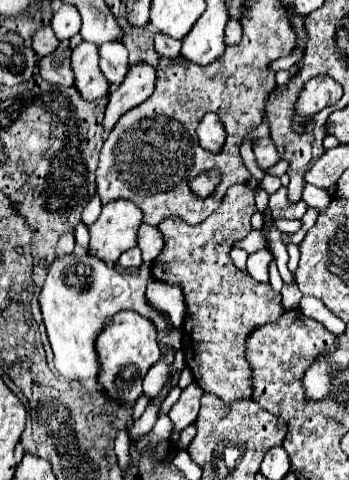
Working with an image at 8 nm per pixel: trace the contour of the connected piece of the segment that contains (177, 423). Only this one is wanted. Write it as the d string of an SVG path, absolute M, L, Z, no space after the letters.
M191 382L183 392L181 398L173 404L173 408L169 410L169 418L173 422L173 432L169 442L177 448L179 446L179 434L183 428L187 428L189 424L193 424L197 420L197 412L199 412L199 400L201 400L203 388L197 386L197 382Z

